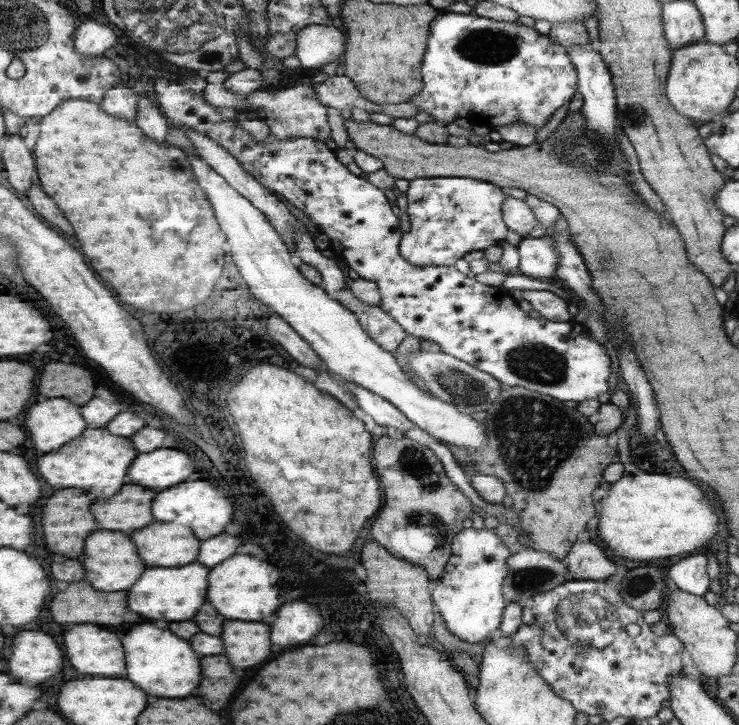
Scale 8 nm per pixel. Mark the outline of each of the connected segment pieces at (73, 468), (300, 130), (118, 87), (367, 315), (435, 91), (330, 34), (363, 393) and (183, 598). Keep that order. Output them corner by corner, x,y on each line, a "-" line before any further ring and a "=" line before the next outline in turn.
106,427
88,428
85,432
88,432
88,434
84,434
84,438
80,436
69,444
65,444
62,450
44,454
36,462
36,468
40,470
40,476
50,486
84,488
90,494
96,494
98,498
110,498
116,492
120,492
124,482
130,480
130,478
126,478
126,474
128,474
132,460
136,458
136,450
134,450
134,446
128,438
110,434
=
314,82
301,83
276,92
259,89
256,92
245,94
239,110
267,122
271,133
281,139
308,137
325,142
327,138
331,138
327,117
328,107
318,100
=
123,81
114,83
108,90
105,90
100,104
108,114
120,114
120,118
135,120
138,110
139,94
133,88
128,87
=
348,286
342,290
334,292
333,296
338,299
344,307
350,308
357,316
363,329
367,331
384,349
393,354
403,341
406,332
399,326
393,318
384,312
380,307
372,307
360,303
352,295
=
443,11
432,22
427,40
422,67
425,88
409,101
444,125
457,118
466,118
472,125
488,126
492,130
513,122
525,122
541,128
560,106
570,103
577,91
578,71
575,68
567,48
538,33
534,27
520,22
492,20
472,12
=
312,24
297,34
295,55
303,68
321,68
345,54
348,40
342,29
332,24
=
346,381
345,386
348,390
354,392
354,399
359,404
359,408
364,410
368,416
372,416
380,426
386,426
387,428
392,426
402,433
404,429
413,430
416,428
416,425
408,420
408,417
404,416
394,404
380,398
378,394
374,394
371,390
350,381
=
200,561
180,568
152,568
144,578
140,578
140,586
136,586
136,590
128,590
128,594
132,594
132,610
155,623
160,619
167,622
192,621
198,608
206,602
208,572
210,568

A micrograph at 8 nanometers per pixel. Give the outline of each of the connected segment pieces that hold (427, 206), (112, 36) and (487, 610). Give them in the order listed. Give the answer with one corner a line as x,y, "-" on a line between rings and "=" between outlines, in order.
438,177
417,178
409,182
407,196
410,232
404,234
400,242
400,254
416,267
455,266
457,260
473,250
484,250
490,245
501,244
508,234
504,219
504,202
507,196
502,187
475,178
=
90,20
80,24
75,38
75,46
79,53
100,56
117,42
118,36
109,25
=
464,528
452,540
452,554
447,562
445,571
436,579
436,588
433,591
433,598
436,606
439,606
438,616
444,619
446,626
452,634
472,644
477,642
488,642
497,636
503,620
504,610
509,602
502,592
502,583
508,572
507,558
513,555
509,546
506,546
494,529
486,528

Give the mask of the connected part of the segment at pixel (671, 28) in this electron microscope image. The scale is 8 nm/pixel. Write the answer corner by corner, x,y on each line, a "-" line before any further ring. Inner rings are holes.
695,1
663,2
663,26
672,50
701,41
707,30

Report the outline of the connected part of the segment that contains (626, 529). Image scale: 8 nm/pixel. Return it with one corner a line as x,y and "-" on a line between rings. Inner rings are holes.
630,405
625,412
625,420
613,435
616,449
618,449
617,460
624,465
624,476
613,483
608,497
604,497
599,504
598,532
604,544
616,556
622,556
622,558
628,558
628,560
668,558
668,556
678,556
678,554
684,554
684,552
692,552
692,550
708,544
710,538
716,536
718,522
720,522
720,514
714,508
710,496
696,482
692,482
688,478
651,473
633,465
630,458
629,430
636,423
636,409
633,405

